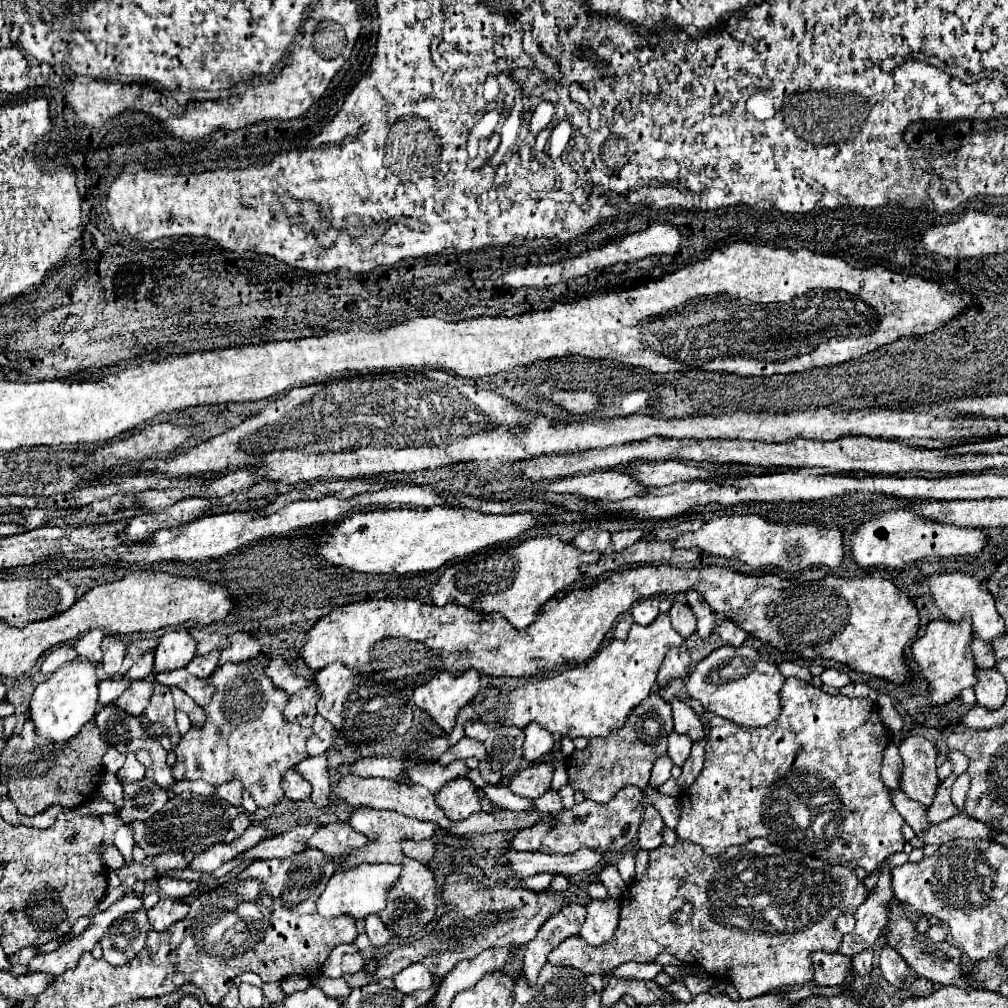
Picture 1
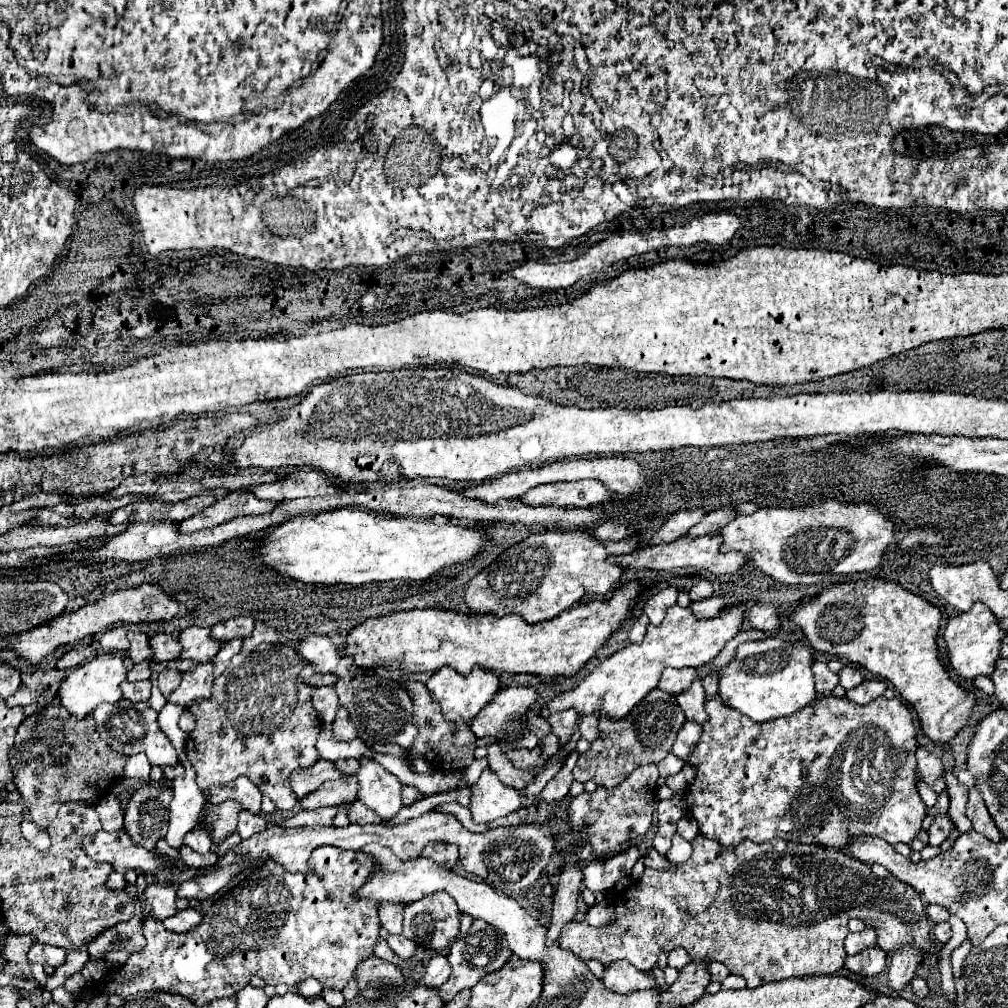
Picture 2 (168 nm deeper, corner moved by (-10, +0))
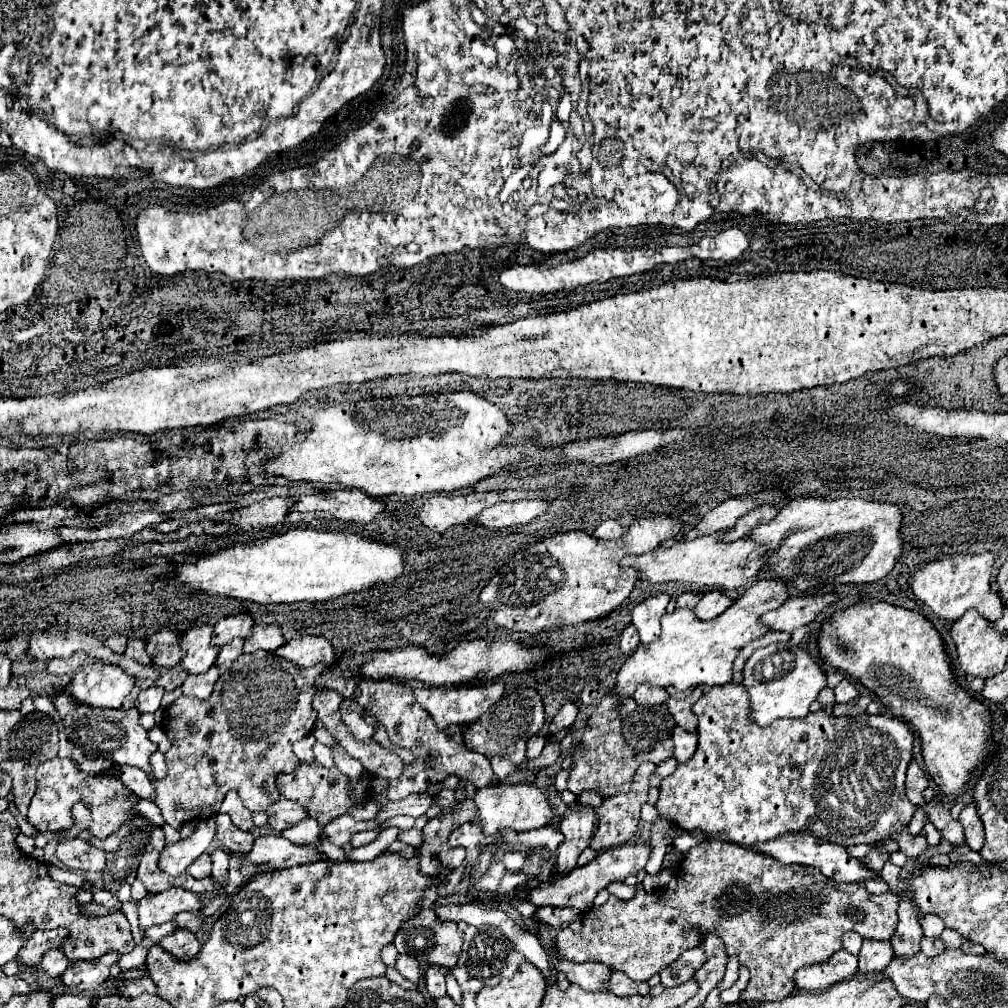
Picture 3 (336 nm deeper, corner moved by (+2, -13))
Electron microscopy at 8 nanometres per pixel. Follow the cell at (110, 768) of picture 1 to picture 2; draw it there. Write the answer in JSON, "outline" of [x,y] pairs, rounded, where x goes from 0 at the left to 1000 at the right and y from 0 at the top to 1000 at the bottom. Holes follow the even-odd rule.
{"outline":[[[142,747],[126,751],[126,755],[124,755],[124,771],[146,773],[148,765],[150,765],[150,757],[146,755],[146,751]]]}

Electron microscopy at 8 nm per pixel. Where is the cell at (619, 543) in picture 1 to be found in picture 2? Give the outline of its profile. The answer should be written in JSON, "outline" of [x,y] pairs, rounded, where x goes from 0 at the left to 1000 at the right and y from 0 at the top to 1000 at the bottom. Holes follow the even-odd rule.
{"outline":[[[697,505],[672,507],[672,509],[668,509],[668,511],[658,519],[658,523],[650,529],[650,533],[648,533],[644,539],[648,541],[652,535],[654,535],[654,539],[664,539],[664,537],[674,535],[680,527],[684,527],[689,519],[693,519],[697,511],[699,511]]]}

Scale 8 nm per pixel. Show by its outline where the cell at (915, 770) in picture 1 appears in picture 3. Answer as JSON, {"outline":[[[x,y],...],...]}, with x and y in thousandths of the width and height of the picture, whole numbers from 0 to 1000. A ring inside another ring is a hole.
{"outline":[[[904,756],[902,764],[900,764],[900,792],[902,792],[902,796],[916,802],[916,798],[918,798],[916,784],[918,782],[920,782],[918,766],[912,762],[910,756]]]}

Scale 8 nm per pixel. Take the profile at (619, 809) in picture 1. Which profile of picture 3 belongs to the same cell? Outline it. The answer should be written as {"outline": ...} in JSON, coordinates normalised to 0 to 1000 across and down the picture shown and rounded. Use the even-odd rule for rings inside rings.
{"outline":[[[638,756],[632,766],[630,766],[630,772],[628,772],[628,778],[626,778],[626,784],[620,786],[620,788],[610,788],[610,790],[604,790],[600,792],[598,800],[594,802],[594,819],[590,823],[590,829],[586,831],[586,839],[592,843],[592,845],[600,845],[608,839],[616,839],[618,835],[626,833],[628,827],[632,825],[632,819],[634,819],[634,804],[636,800],[642,796],[642,784],[644,784],[644,772],[646,768],[650,766],[650,758],[646,756]]]}

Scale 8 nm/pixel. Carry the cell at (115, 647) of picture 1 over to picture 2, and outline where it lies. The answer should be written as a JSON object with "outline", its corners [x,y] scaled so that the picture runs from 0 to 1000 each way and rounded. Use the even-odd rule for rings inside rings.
{"outline":[[[126,626],[128,632],[128,644],[124,646],[124,652],[130,658],[138,658],[146,652],[150,652],[150,642],[148,642],[148,634],[144,628],[140,626]]]}

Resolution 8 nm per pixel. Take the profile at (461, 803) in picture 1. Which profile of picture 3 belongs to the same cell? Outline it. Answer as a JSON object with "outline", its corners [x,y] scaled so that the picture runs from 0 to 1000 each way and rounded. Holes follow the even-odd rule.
{"outline":[[[497,778],[493,782],[477,782],[469,790],[475,800],[479,825],[491,827],[497,823],[533,823],[547,815],[547,798],[543,790],[529,778]]]}

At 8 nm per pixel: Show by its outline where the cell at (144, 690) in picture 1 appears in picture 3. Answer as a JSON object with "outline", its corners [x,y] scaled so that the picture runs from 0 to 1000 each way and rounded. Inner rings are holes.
{"outline":[[[176,659],[176,661],[168,663],[168,665],[160,665],[160,671],[154,675],[154,679],[160,681],[160,683],[164,683],[168,687],[168,685],[180,681],[186,671],[188,671],[188,667],[180,659]]]}

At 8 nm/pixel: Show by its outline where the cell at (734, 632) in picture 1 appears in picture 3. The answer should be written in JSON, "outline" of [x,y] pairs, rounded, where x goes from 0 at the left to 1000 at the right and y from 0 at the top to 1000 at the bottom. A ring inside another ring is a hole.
{"outline":[[[822,587],[822,589],[807,589],[807,591],[791,591],[781,595],[777,603],[765,605],[757,611],[757,619],[761,619],[767,627],[777,625],[777,627],[787,627],[793,621],[805,619],[818,603],[826,601],[832,597],[832,589]]]}

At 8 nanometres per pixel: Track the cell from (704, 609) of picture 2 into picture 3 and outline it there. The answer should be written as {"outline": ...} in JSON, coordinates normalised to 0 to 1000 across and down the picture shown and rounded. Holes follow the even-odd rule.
{"outline":[[[705,585],[693,595],[693,599],[689,601],[689,609],[695,615],[705,615],[705,613],[711,613],[715,607],[719,607],[725,599],[727,599],[727,593],[719,591],[715,585]]]}

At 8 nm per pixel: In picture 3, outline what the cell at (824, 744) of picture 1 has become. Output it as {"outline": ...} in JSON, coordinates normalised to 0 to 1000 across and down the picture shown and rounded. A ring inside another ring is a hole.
{"outline":[[[721,679],[721,681],[701,683],[699,688],[695,690],[695,694],[689,698],[689,708],[693,712],[693,720],[691,720],[693,742],[684,756],[674,758],[670,768],[666,768],[666,770],[662,770],[662,774],[658,774],[658,778],[654,780],[656,790],[650,798],[656,812],[666,813],[668,817],[672,817],[674,821],[678,821],[682,825],[688,825],[691,821],[691,823],[701,825],[703,831],[707,831],[707,833],[721,833],[721,835],[729,835],[729,837],[741,839],[741,841],[745,841],[747,837],[751,837],[755,833],[765,833],[777,825],[805,825],[807,829],[813,829],[813,831],[832,837],[832,839],[844,839],[844,837],[854,837],[854,835],[868,837],[870,833],[880,833],[886,825],[896,823],[908,806],[908,800],[898,790],[898,766],[906,752],[904,744],[906,744],[908,730],[894,712],[888,712],[888,710],[884,712],[884,710],[876,710],[876,708],[864,710],[860,706],[840,710],[840,712],[828,712],[826,708],[820,708],[818,704],[811,704],[811,706],[803,706],[797,714],[769,714],[763,720],[751,720],[743,712],[745,698],[743,698],[743,688],[737,679]]]}

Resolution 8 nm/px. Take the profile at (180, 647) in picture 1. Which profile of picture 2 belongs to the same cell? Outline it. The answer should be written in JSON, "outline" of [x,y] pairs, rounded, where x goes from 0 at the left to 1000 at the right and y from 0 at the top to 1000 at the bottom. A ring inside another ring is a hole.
{"outline":[[[186,622],[186,624],[182,624],[178,630],[178,638],[182,640],[178,654],[191,654],[193,658],[209,656],[215,650],[219,638],[209,634],[207,626],[209,626],[207,622]]]}

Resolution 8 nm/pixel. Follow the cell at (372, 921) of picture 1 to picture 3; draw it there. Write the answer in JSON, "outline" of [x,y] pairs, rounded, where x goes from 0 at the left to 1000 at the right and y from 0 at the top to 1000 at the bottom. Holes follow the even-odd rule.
{"outline":[[[398,946],[396,950],[394,950],[394,964],[400,968],[400,970],[404,970],[404,972],[408,972],[408,974],[416,974],[416,970],[418,970],[418,962],[416,962],[416,954],[410,950],[410,948],[404,948],[404,946]]]}

